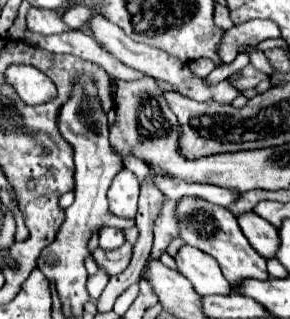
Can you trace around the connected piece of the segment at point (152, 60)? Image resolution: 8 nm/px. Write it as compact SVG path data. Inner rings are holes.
M93 16L87 24L93 28L95 38L97 38L115 58L119 58L125 66L135 68L135 70L141 70L141 72L145 72L147 76L155 78L155 80L169 82L169 84L173 86L173 90L177 90L177 92L183 94L183 96L189 96L189 98L209 98L209 92L211 92L213 84L207 84L205 78L195 76L195 74L187 68L187 64L175 60L173 56L167 56L167 52L163 52L163 50L157 50L157 48L151 48L151 46L147 46L147 44L139 44L139 42L131 40L123 30L119 30L115 24L111 24L111 22L109 22L107 18L103 18L103 16Z

